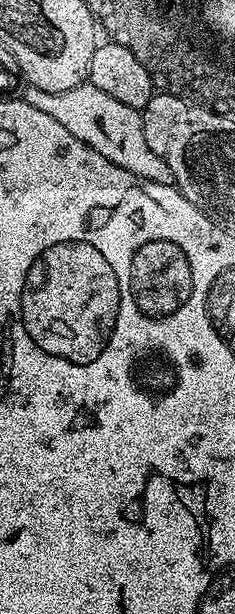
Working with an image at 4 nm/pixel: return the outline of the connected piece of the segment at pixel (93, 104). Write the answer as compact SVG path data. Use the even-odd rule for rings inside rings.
M91 84L70 88L70 92L42 92L42 88L30 85L25 85L23 89L23 101L38 108L38 112L46 112L46 116L58 120L58 124L62 124L62 128L66 128L70 136L78 136L82 144L94 148L94 152L106 156L106 160L118 164L118 168L126 168L126 172L134 172L151 182L173 185L172 173L166 160L162 160L162 156L158 156L150 148L150 144L146 144L144 116L141 111L126 104L118 104L114 96L106 96L102 88Z

